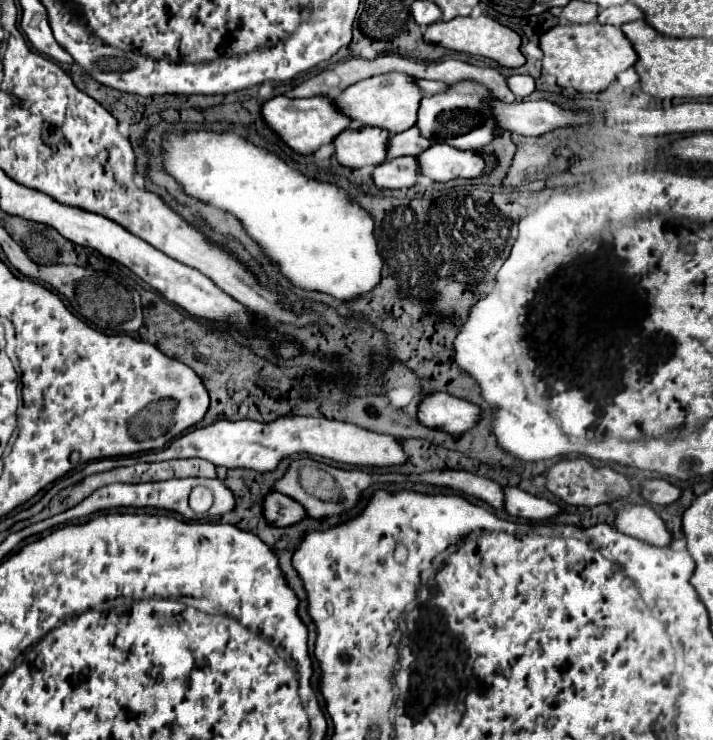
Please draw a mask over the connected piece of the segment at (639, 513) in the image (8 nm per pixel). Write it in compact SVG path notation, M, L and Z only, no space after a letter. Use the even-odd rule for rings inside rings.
M632 504L616 514L614 528L622 534L634 536L654 546L668 546L672 542L662 518L648 504Z

